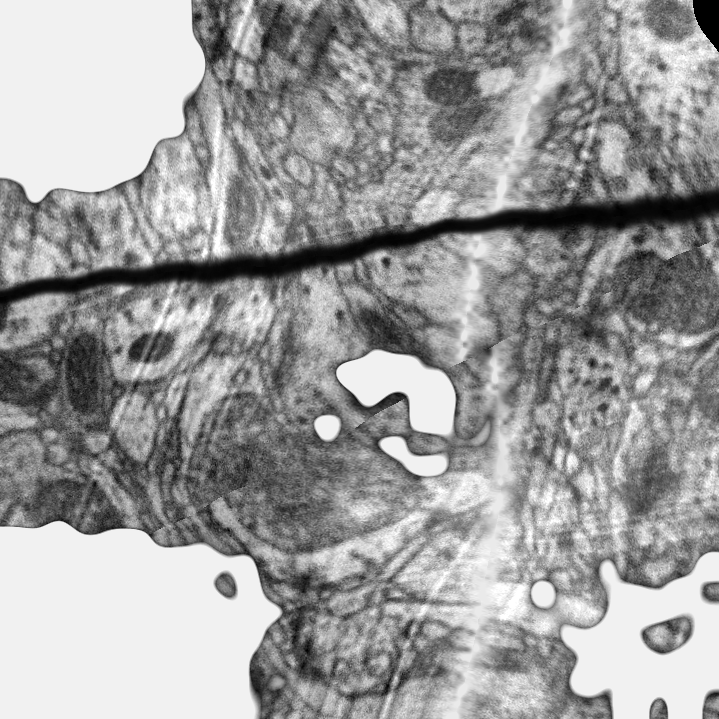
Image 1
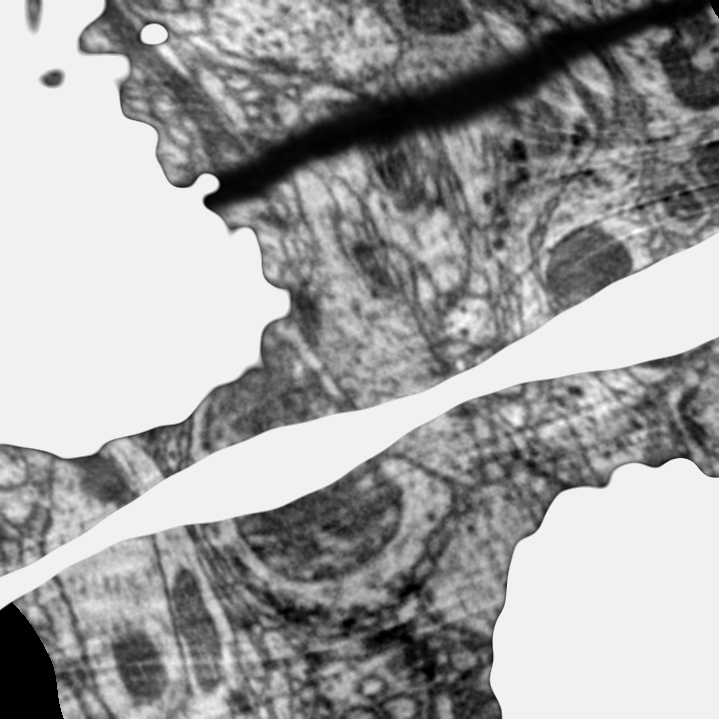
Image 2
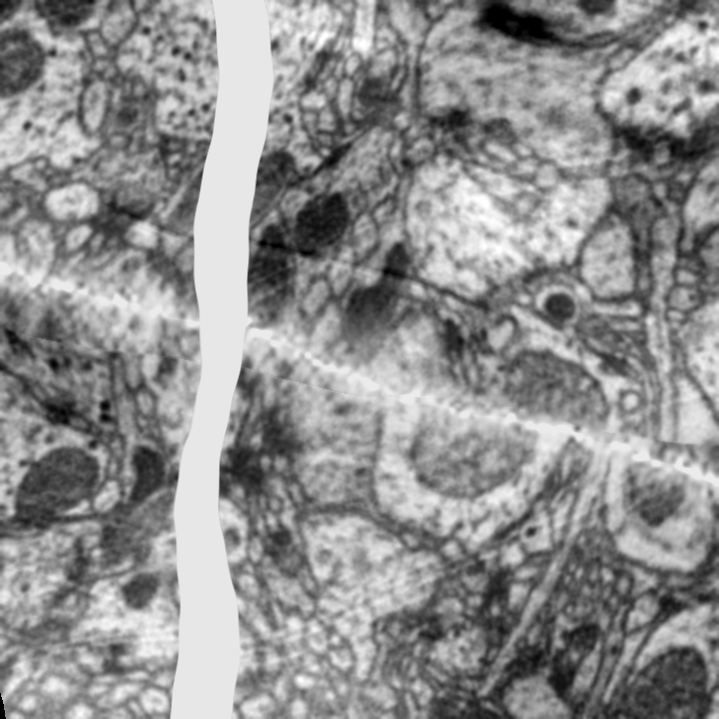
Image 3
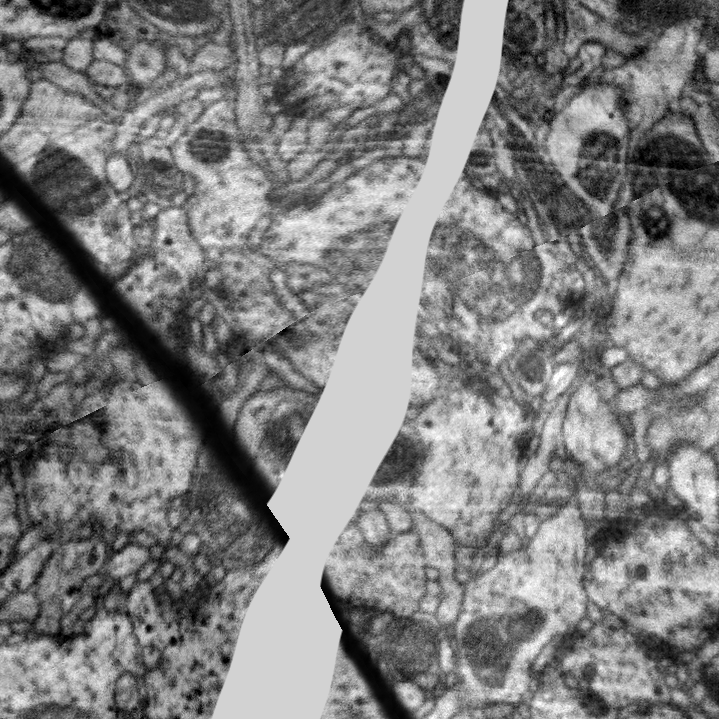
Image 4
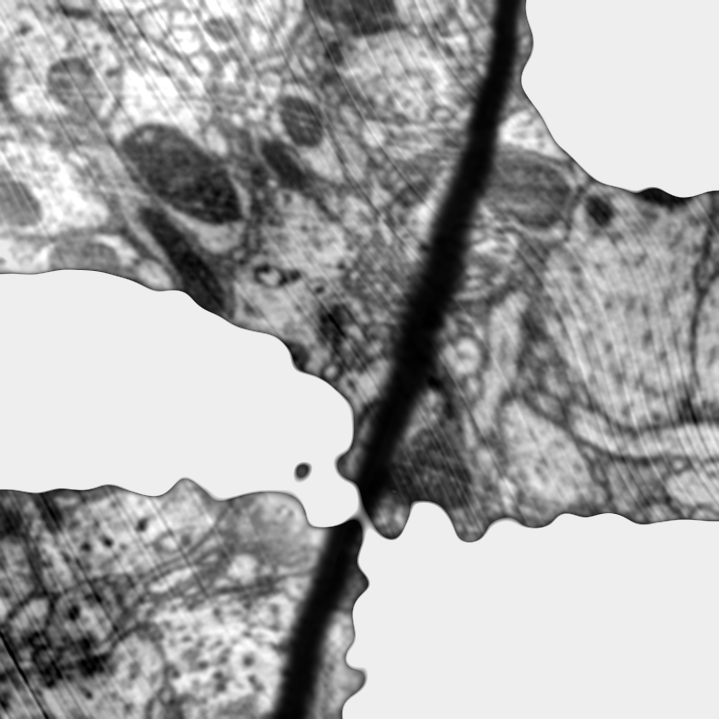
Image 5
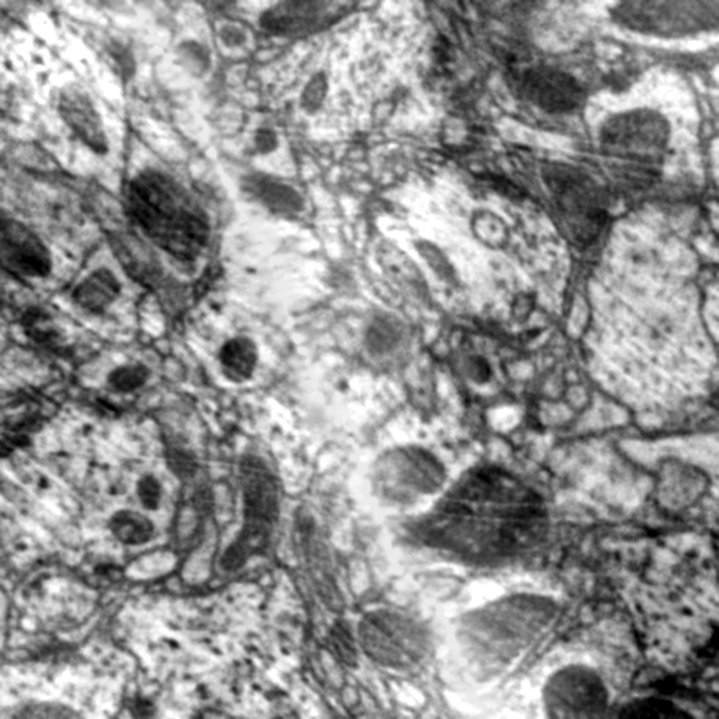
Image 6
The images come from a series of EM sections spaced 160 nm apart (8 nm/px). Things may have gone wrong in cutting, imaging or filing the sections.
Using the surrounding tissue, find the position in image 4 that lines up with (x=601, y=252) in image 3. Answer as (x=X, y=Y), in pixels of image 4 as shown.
(x=580, y=420)

